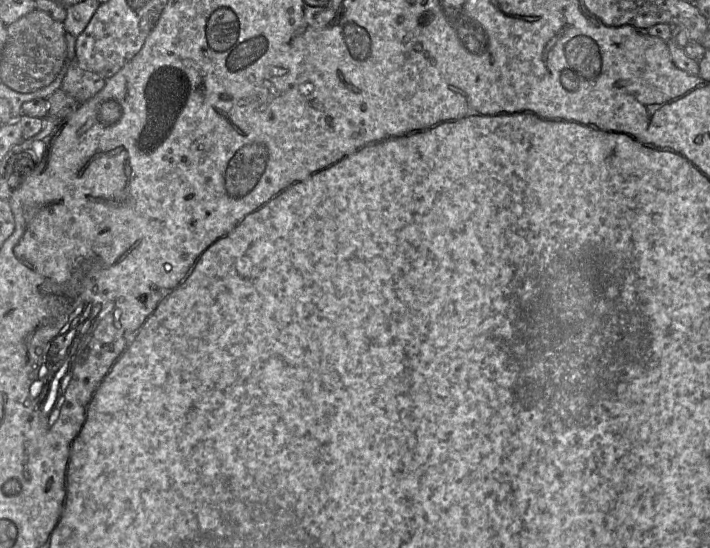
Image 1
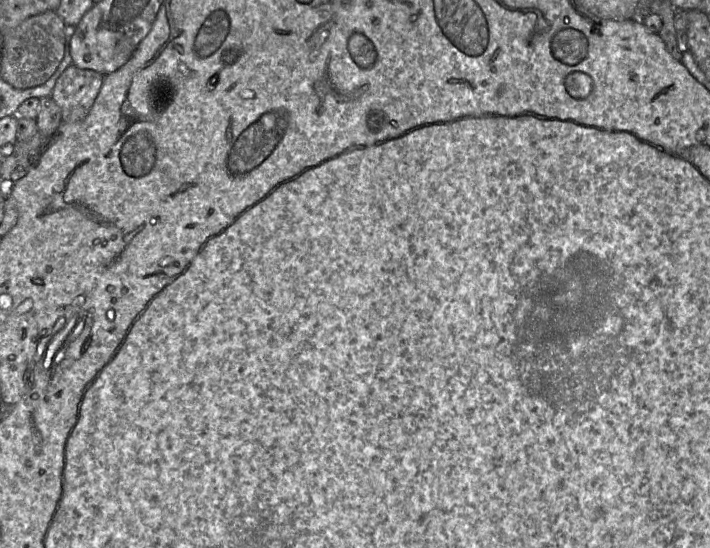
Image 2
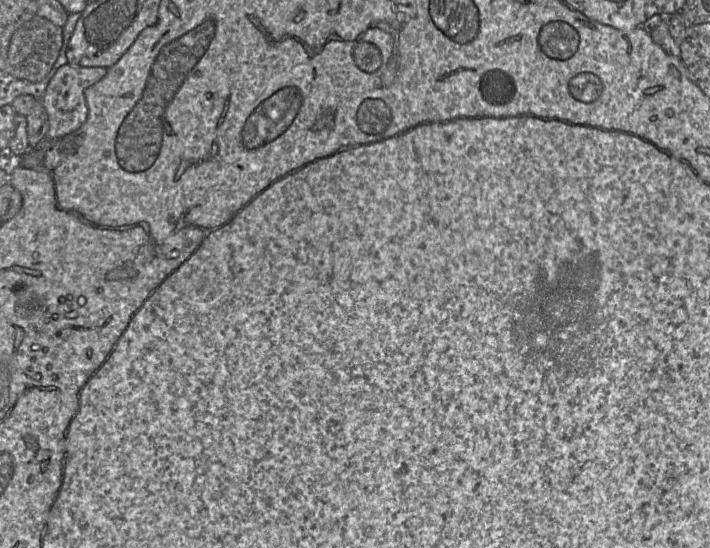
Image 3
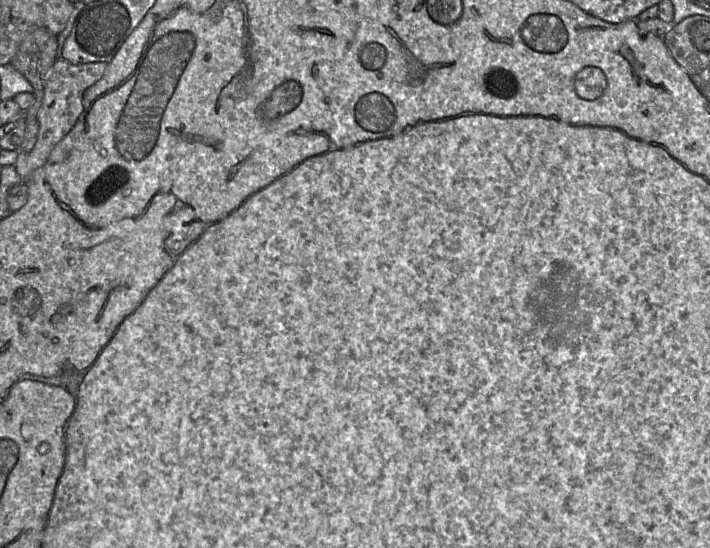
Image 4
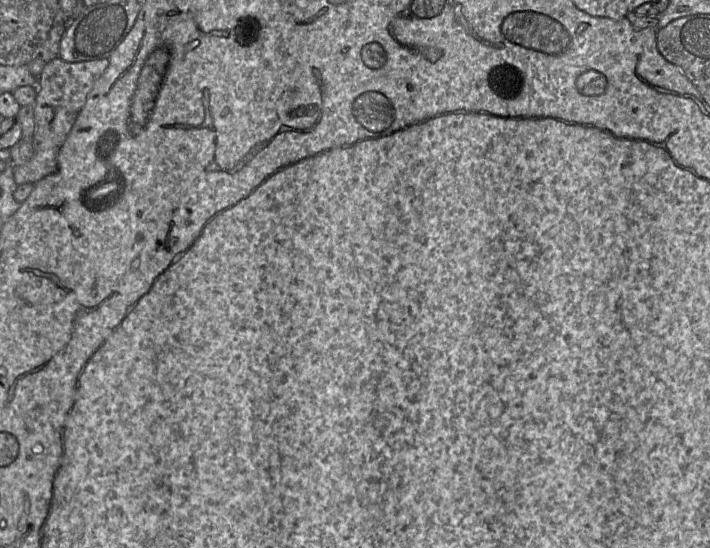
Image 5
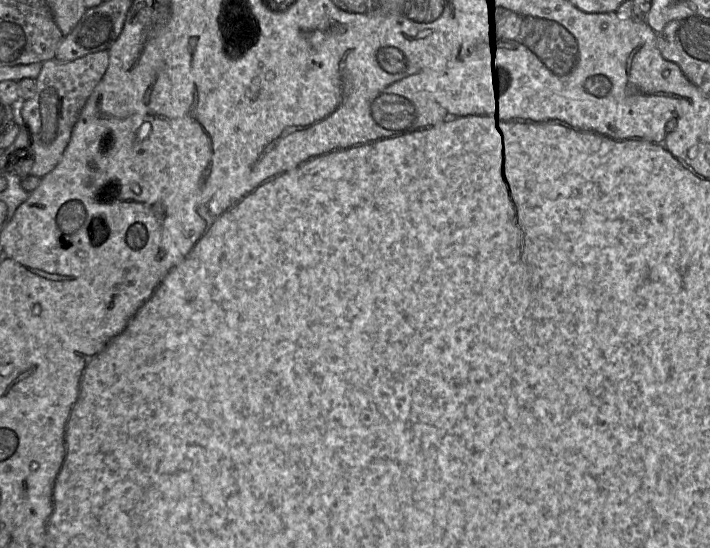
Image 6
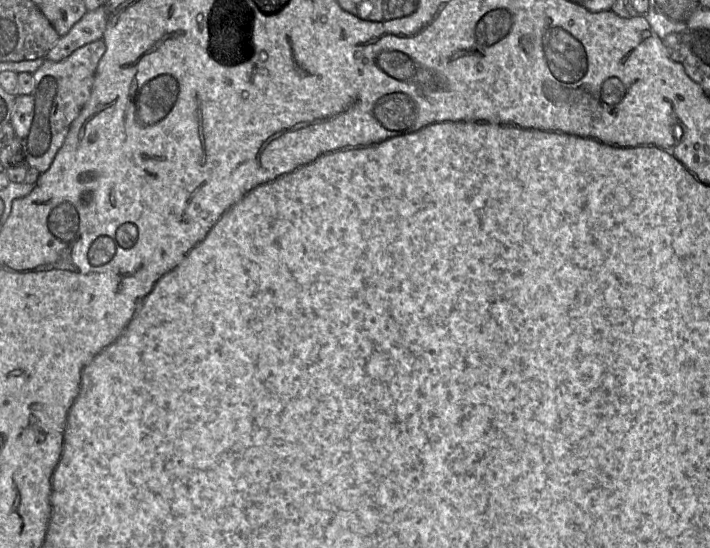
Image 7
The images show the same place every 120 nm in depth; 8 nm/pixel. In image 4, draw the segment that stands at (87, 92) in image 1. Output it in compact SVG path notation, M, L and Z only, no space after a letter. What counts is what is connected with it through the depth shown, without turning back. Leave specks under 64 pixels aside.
M58 58L50 68L44 89L44 98L38 111L38 137L29 152L19 152L15 163L20 181L25 181L38 168L42 167L53 148L70 132L83 110L83 94L87 88L95 84L103 76L106 62L88 62L72 64Z

